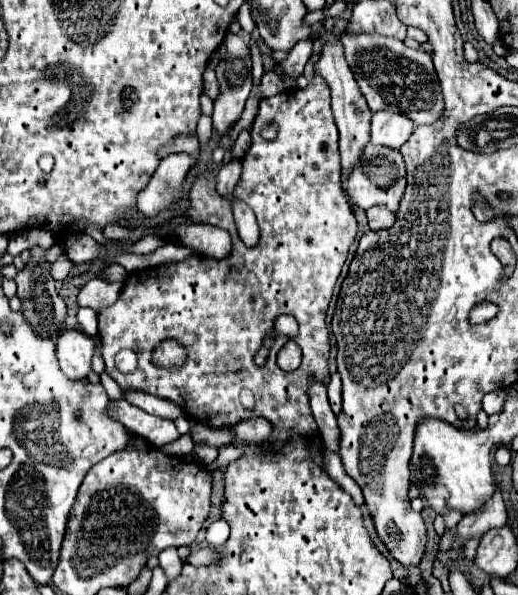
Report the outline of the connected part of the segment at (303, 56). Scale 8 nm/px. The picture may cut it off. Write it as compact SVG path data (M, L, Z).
M305 39L305 41L299 41L291 53L287 55L287 59L281 63L285 73L291 75L291 77L299 77L305 69L305 63L309 61L311 57L311 51L313 51L313 41L311 39Z

